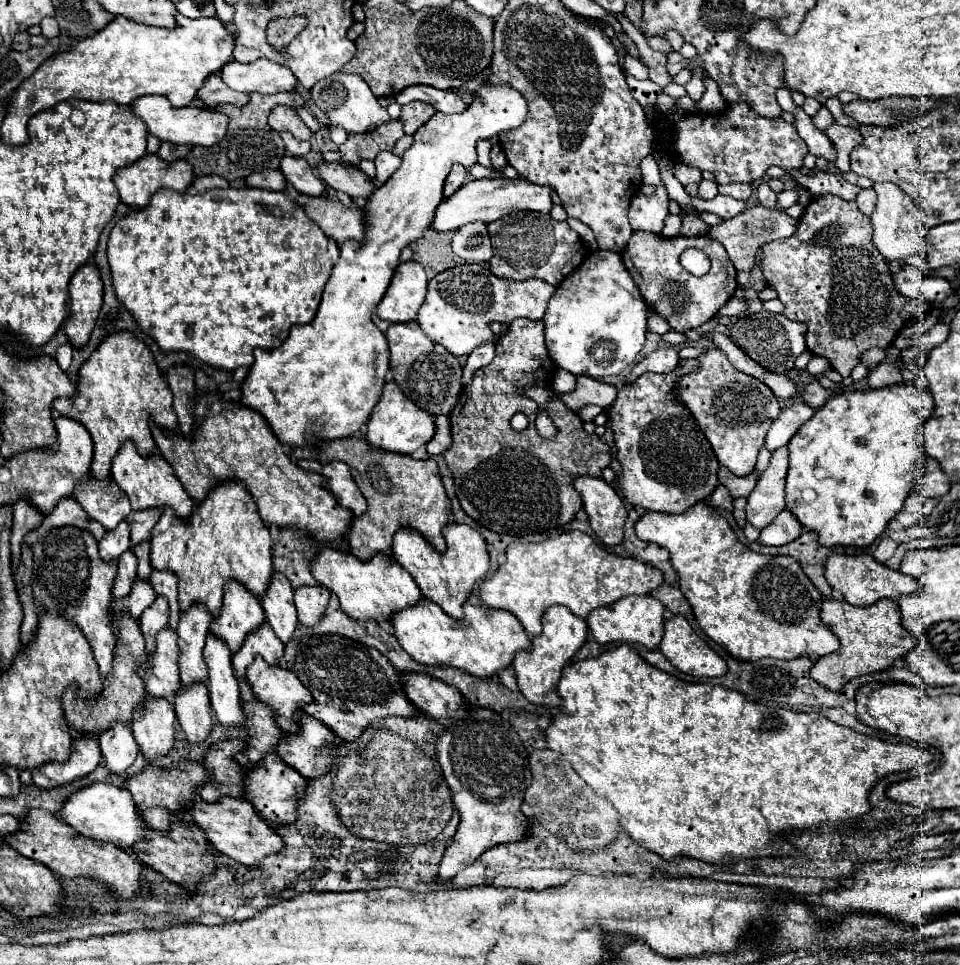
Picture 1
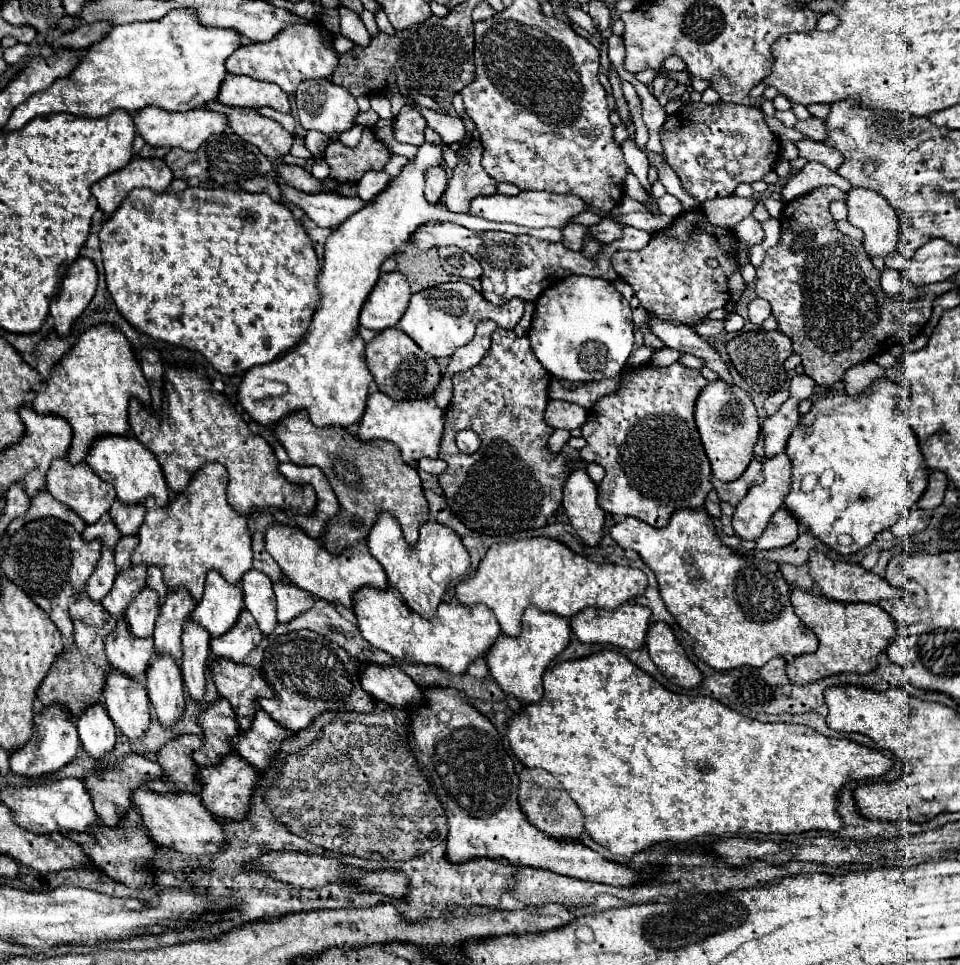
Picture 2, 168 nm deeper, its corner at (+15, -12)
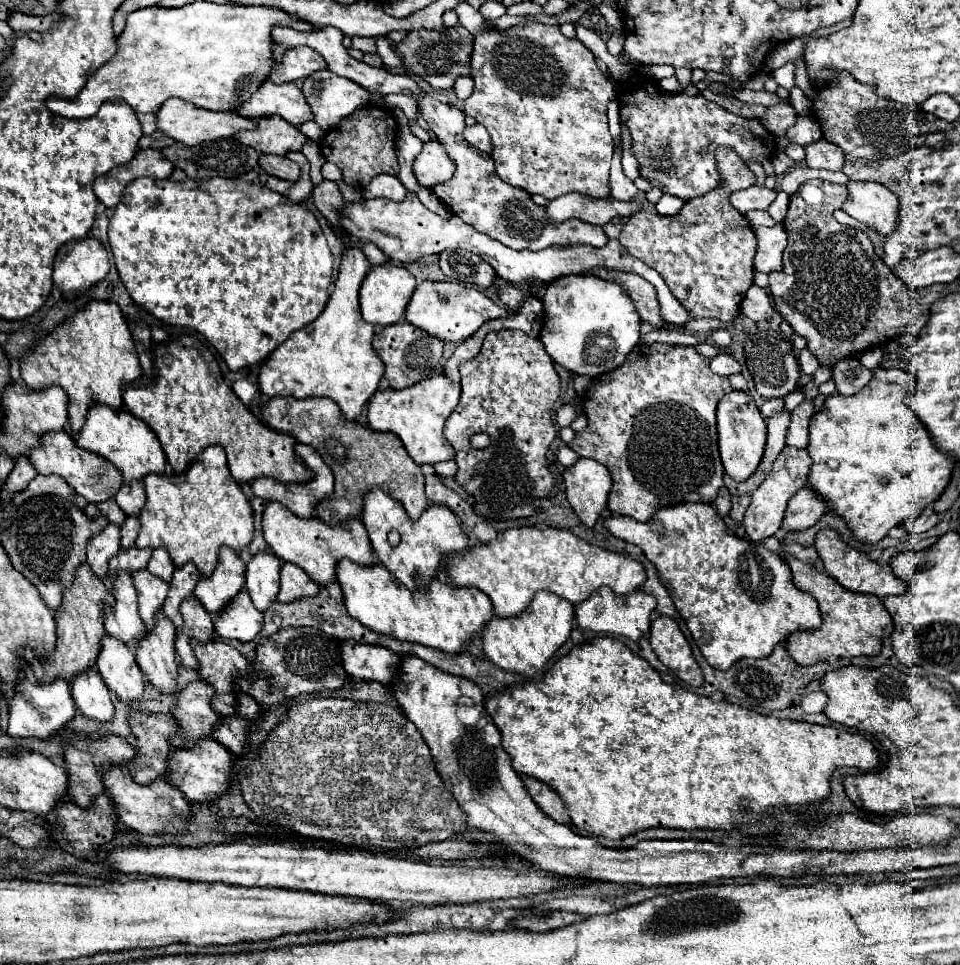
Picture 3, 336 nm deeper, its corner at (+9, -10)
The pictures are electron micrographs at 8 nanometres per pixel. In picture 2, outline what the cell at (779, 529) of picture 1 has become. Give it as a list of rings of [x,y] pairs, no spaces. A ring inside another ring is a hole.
[[[779,508],[779,512],[773,514],[763,536],[757,540],[757,548],[759,550],[783,548],[783,546],[791,544],[793,540],[797,540],[797,536],[799,536],[797,518],[787,508]]]

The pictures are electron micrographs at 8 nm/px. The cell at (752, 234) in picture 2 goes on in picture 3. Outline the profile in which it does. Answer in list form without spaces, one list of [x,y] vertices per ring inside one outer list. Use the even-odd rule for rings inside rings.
[[[781,224],[773,228],[759,228],[755,230],[757,238],[757,254],[755,254],[755,270],[761,272],[775,272],[781,270],[781,254],[787,246],[787,234]]]

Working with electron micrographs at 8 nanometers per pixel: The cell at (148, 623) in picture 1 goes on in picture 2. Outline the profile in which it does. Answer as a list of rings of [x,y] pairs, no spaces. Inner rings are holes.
[[[145,586],[133,598],[133,604],[129,604],[129,608],[125,610],[125,618],[129,622],[129,628],[131,628],[133,636],[137,636],[137,638],[153,636],[157,616],[159,616],[159,596],[149,586]]]

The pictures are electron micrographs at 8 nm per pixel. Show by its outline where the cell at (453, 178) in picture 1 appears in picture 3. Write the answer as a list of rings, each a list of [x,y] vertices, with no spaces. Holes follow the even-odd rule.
[[[431,138],[423,144],[423,150],[413,164],[413,172],[417,174],[417,182],[421,186],[431,188],[447,182],[455,172],[455,164],[443,150],[441,142],[437,142],[437,138]]]

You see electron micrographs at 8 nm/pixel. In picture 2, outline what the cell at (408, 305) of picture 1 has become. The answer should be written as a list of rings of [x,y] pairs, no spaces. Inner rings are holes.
[[[397,270],[383,272],[361,308],[359,324],[375,332],[397,326],[407,310],[409,298],[411,290],[405,276]]]

